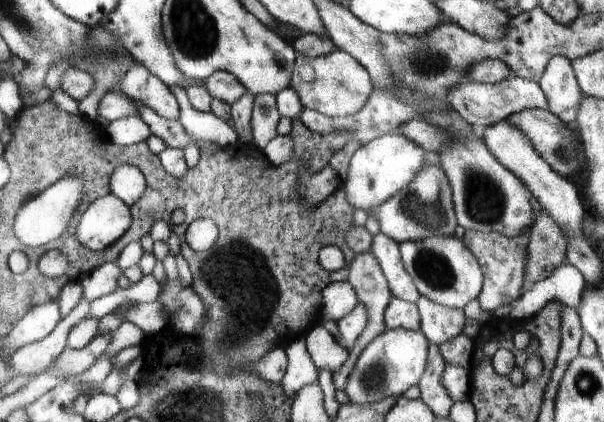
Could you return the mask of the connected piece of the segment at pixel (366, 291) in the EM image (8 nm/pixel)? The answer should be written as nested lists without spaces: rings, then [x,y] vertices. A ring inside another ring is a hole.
[[[364,252],[356,254],[352,260],[351,266],[349,267],[350,273],[346,280],[348,280],[352,287],[356,290],[357,298],[360,303],[363,303],[366,307],[366,315],[368,317],[368,323],[366,323],[366,329],[362,331],[360,337],[356,339],[353,347],[350,349],[346,361],[331,375],[329,375],[334,382],[336,389],[343,390],[345,388],[347,377],[352,371],[353,365],[357,360],[357,357],[364,351],[364,348],[381,333],[387,330],[385,326],[385,309],[388,307],[390,300],[393,298],[387,279],[385,278],[384,272],[381,270],[380,264],[376,261],[372,252]]]

